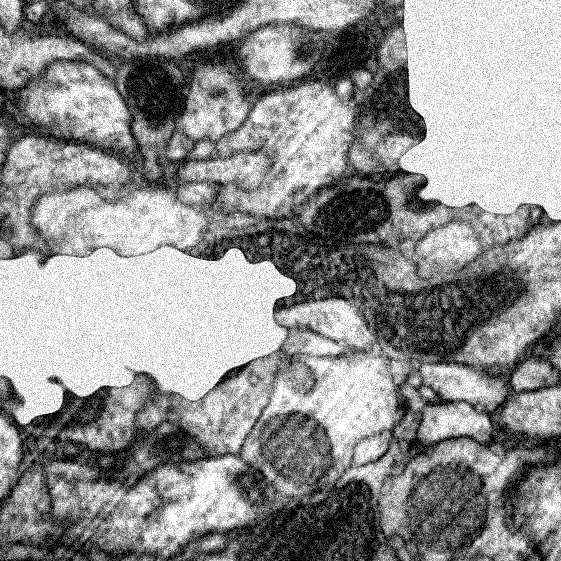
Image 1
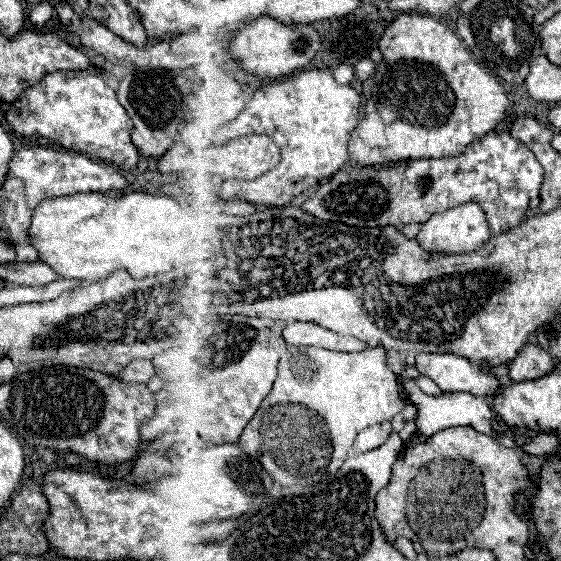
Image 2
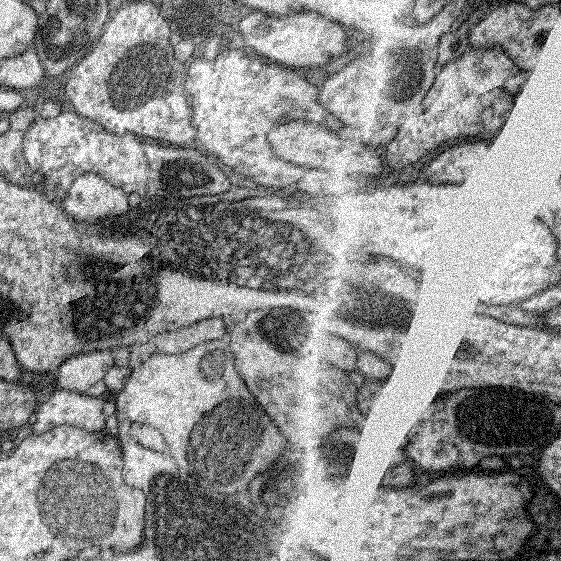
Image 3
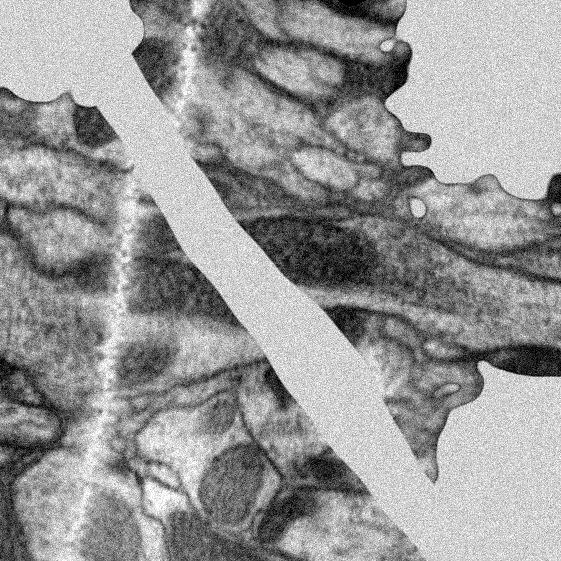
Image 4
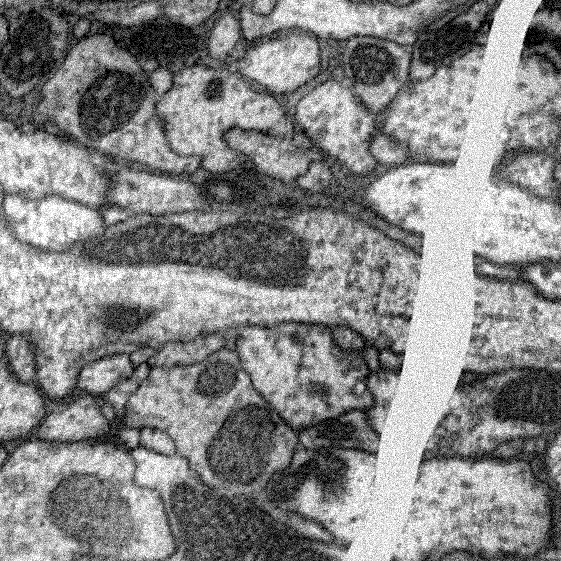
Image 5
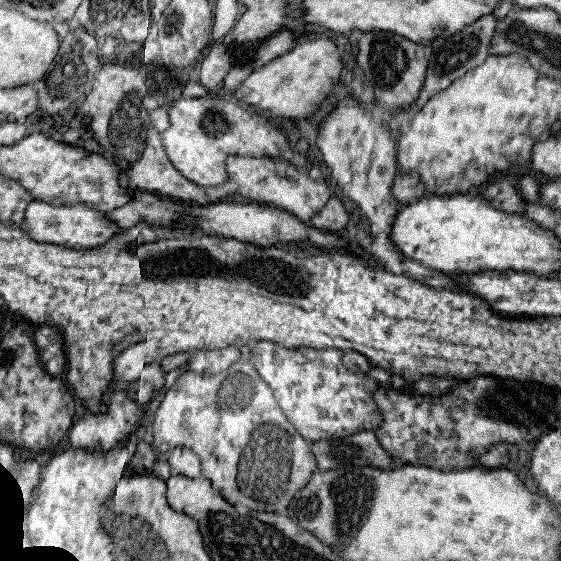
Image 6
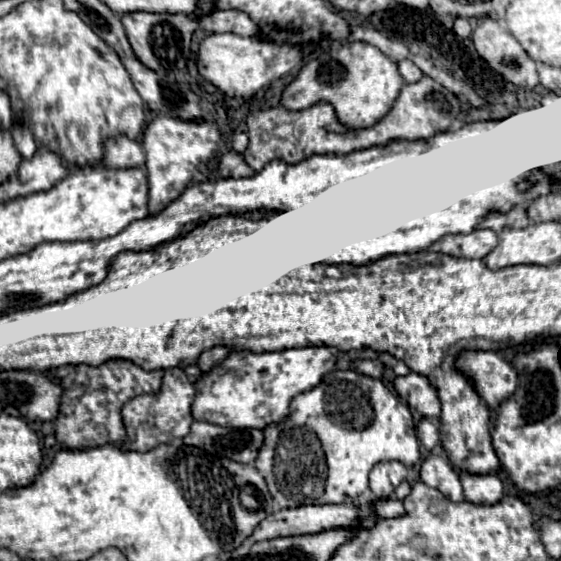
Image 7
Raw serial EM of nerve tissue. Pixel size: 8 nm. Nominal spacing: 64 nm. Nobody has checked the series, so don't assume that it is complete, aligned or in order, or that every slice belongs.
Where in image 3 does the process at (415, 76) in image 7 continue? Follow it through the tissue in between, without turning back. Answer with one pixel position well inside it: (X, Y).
(183, 49)

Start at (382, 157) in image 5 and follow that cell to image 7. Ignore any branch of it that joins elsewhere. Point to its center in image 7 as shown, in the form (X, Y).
(119, 153)

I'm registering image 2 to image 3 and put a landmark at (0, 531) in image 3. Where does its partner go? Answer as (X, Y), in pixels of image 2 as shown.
(521, 534)

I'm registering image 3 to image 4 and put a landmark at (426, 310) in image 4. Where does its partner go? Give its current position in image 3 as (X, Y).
(358, 327)

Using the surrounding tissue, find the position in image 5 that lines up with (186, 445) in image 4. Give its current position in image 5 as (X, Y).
(185, 405)

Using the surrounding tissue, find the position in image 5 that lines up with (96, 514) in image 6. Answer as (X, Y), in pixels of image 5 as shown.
(54, 503)

